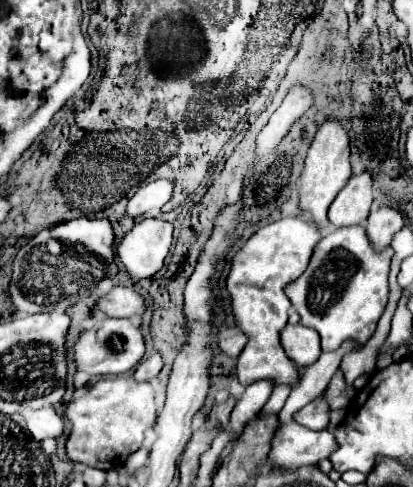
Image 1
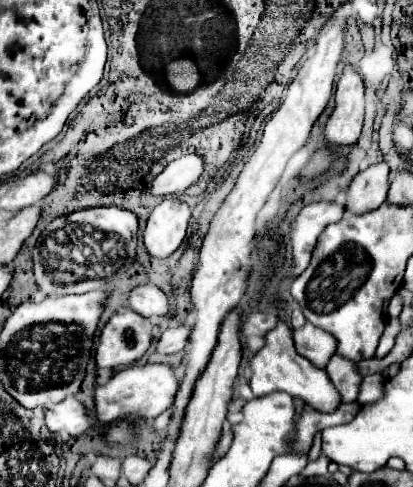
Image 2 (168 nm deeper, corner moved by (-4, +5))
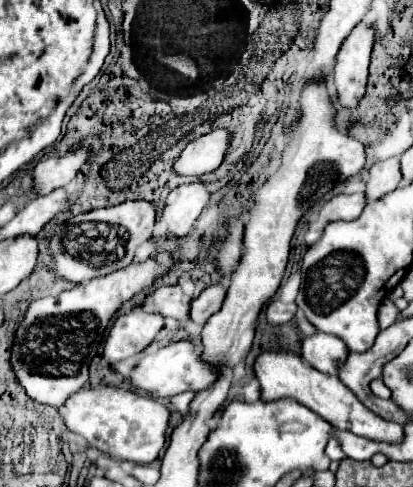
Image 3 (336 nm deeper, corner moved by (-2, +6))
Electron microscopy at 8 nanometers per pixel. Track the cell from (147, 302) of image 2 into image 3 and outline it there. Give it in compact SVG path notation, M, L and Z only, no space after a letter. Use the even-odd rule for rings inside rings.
M160 286L150 294L154 300L154 306L158 308L158 314L164 318L174 318L180 322L188 320L190 310L190 298L182 294L180 286Z

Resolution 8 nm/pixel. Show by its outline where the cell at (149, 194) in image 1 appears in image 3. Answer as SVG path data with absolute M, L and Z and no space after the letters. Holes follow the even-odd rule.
M212 130L206 136L196 138L190 142L182 156L174 162L174 172L184 178L198 178L202 174L214 172L228 148L228 132L226 130Z

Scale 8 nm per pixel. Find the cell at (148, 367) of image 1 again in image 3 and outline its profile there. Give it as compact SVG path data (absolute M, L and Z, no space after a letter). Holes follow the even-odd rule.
M214 284L210 288L206 288L196 300L192 300L190 304L190 322L204 326L208 322L208 318L218 312L222 300L224 300L226 288L222 284Z

